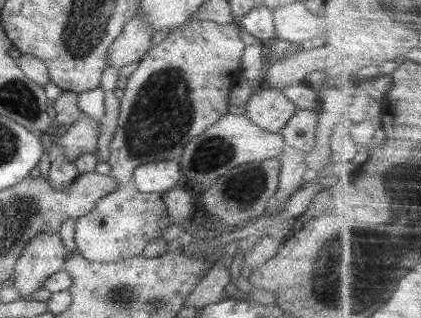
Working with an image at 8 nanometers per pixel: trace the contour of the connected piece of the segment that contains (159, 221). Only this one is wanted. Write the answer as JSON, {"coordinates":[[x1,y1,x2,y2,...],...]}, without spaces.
{"coordinates":[[194,18,184,27,170,32,162,42,153,45,151,50,138,62,140,66,127,79,124,96,120,100,120,113,117,130,109,148,110,176,116,187,107,194,102,203,96,203,94,210,78,217,75,222,75,244,78,254,91,263,108,263,121,261,142,254,150,240,172,225,161,193,140,192,133,181,137,166,162,160,180,160,186,144,202,134,222,115,229,112,228,93,234,83,241,77,241,59,245,45,240,38,236,22,228,25]]}

